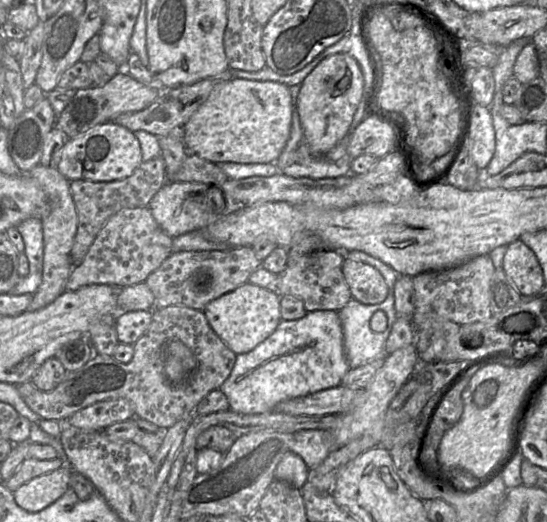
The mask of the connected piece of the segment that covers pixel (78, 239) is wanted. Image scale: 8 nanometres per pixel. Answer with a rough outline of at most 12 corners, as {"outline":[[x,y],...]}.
{"outline":[[161,155],[132,175],[70,181],[78,216],[72,266],[122,209],[149,205],[166,182]]}

